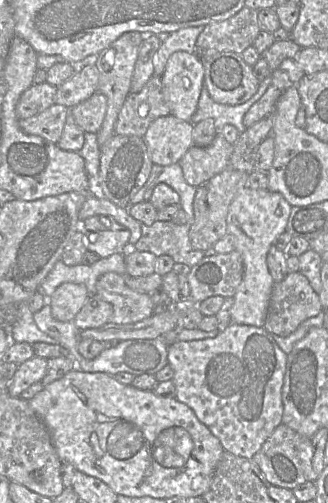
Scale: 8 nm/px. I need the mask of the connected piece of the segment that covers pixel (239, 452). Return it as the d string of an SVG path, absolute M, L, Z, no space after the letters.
M230 324L225 329L220 330L213 338L201 340L178 341L175 340L168 344L168 364L174 371L173 383L175 385L175 398L190 407L197 418L215 435L221 442L225 451L237 456L252 459L253 456L261 449L264 442L273 433L275 428L282 423L284 406L282 401L282 388L287 364L286 354L276 343L273 335L264 327L257 327L242 324Z

